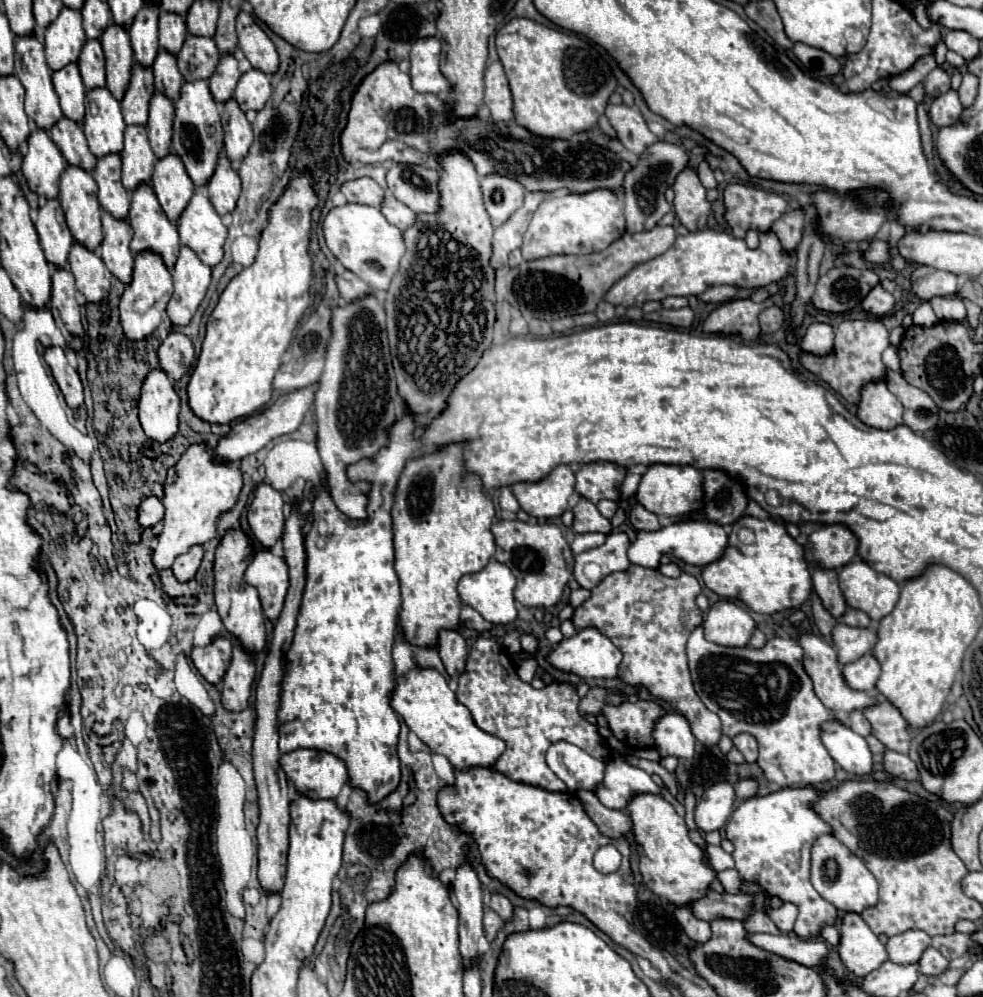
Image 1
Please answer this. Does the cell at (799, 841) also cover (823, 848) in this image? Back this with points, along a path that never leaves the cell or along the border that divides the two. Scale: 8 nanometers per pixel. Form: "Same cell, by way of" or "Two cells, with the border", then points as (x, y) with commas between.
Two cells, with the border (833, 834), (819, 836), (814, 841), (811, 850), (811, 882), (814, 889), (828, 903), (832, 903), (841, 914)

